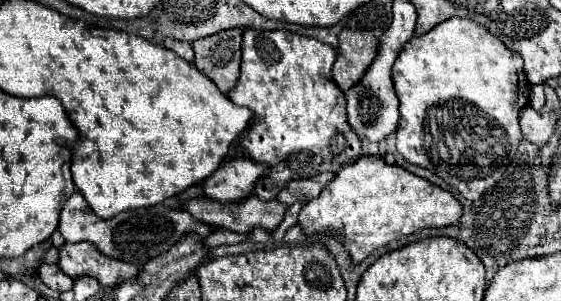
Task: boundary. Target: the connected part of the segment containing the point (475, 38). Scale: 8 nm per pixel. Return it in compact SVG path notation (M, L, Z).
M453 17L423 37L413 37L391 75L401 113L399 153L439 175L465 199L477 201L501 179L501 169L509 167L521 143L519 113L531 95L521 55L475 21Z

